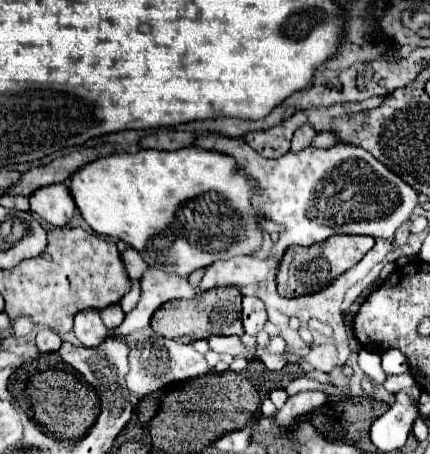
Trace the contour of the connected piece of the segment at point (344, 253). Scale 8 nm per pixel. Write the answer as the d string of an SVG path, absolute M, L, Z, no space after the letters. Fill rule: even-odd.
M331 236L329 240L313 246L289 246L279 262L277 290L285 298L295 298L301 294L313 294L329 286L339 274L355 266L371 248L375 240L369 236Z

